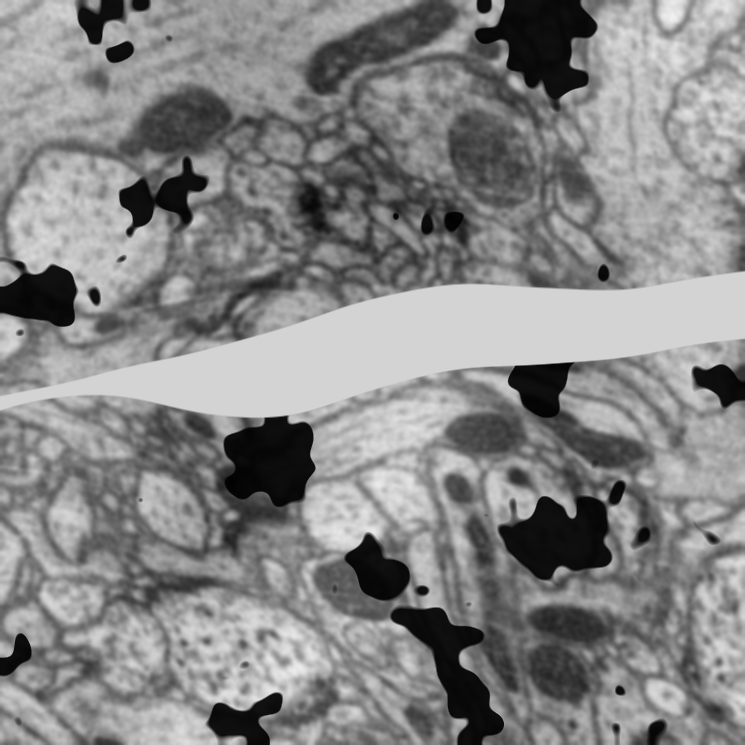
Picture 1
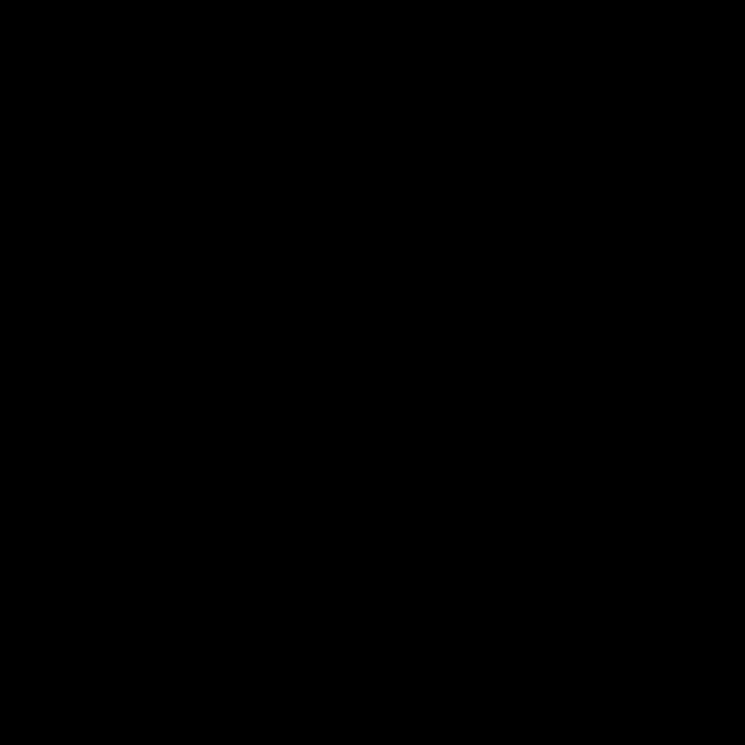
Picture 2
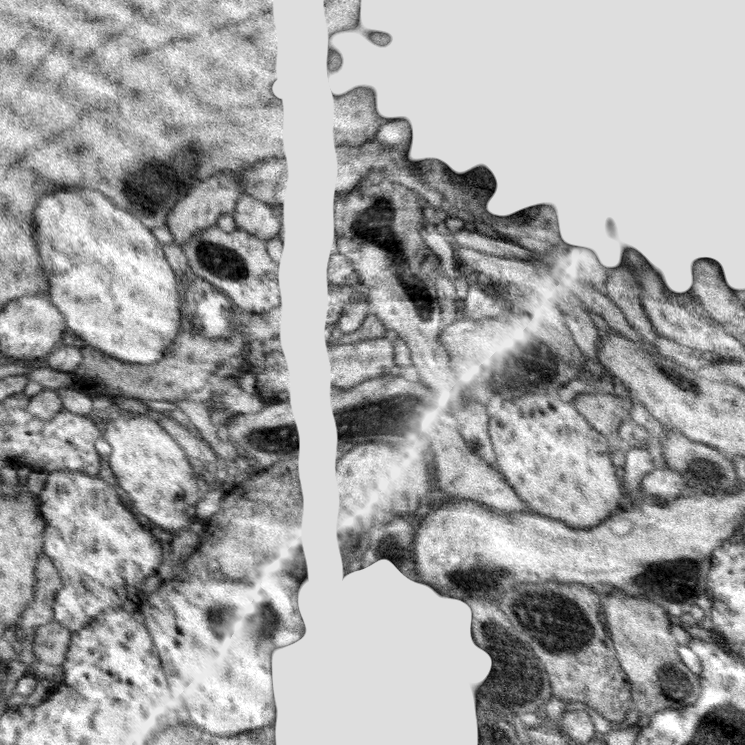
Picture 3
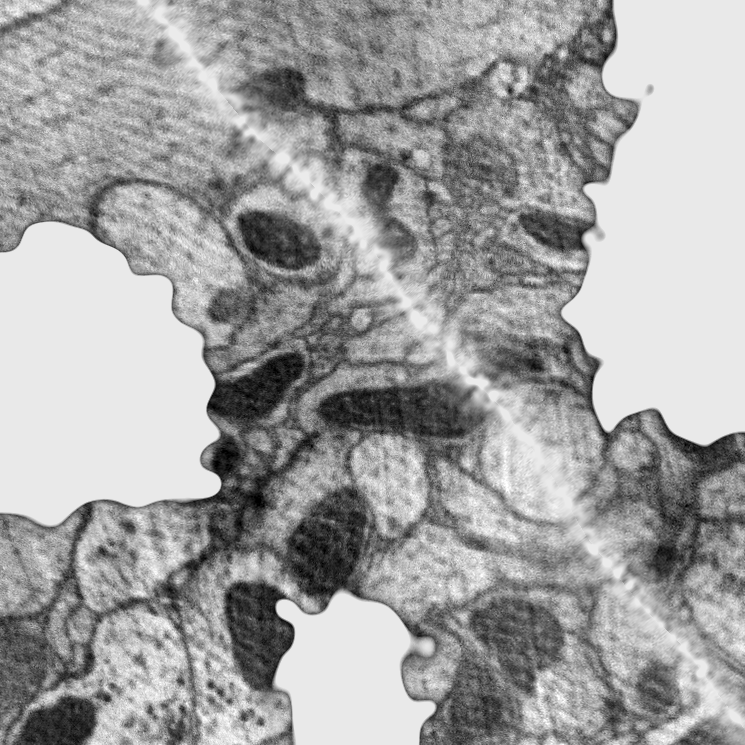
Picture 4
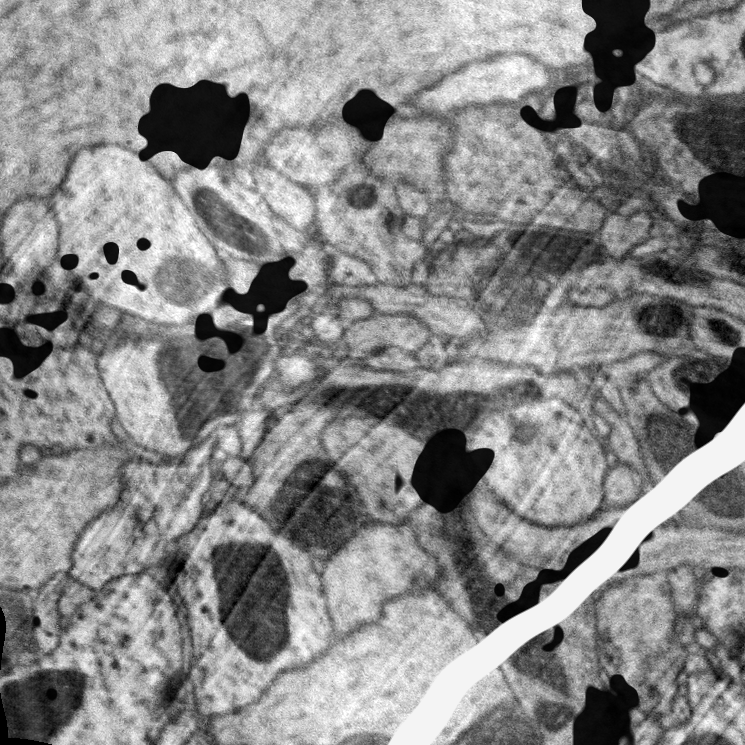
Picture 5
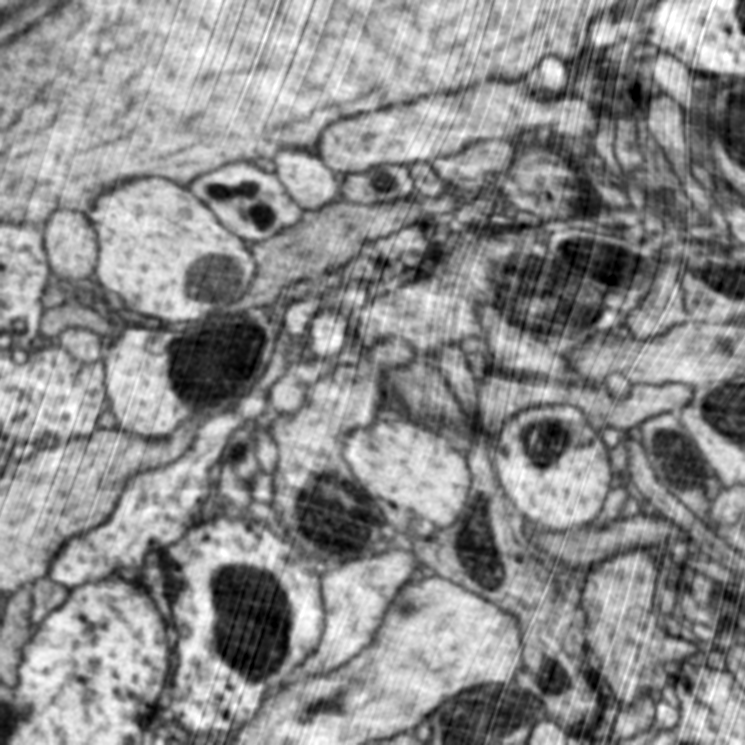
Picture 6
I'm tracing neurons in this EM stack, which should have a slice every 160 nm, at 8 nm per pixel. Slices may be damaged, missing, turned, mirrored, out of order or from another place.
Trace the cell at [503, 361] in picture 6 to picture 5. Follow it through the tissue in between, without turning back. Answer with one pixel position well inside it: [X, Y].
[448, 315]

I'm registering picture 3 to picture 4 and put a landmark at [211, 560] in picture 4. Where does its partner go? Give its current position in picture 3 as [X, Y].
[181, 572]

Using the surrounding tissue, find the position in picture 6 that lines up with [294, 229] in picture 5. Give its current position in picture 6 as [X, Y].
[309, 210]

